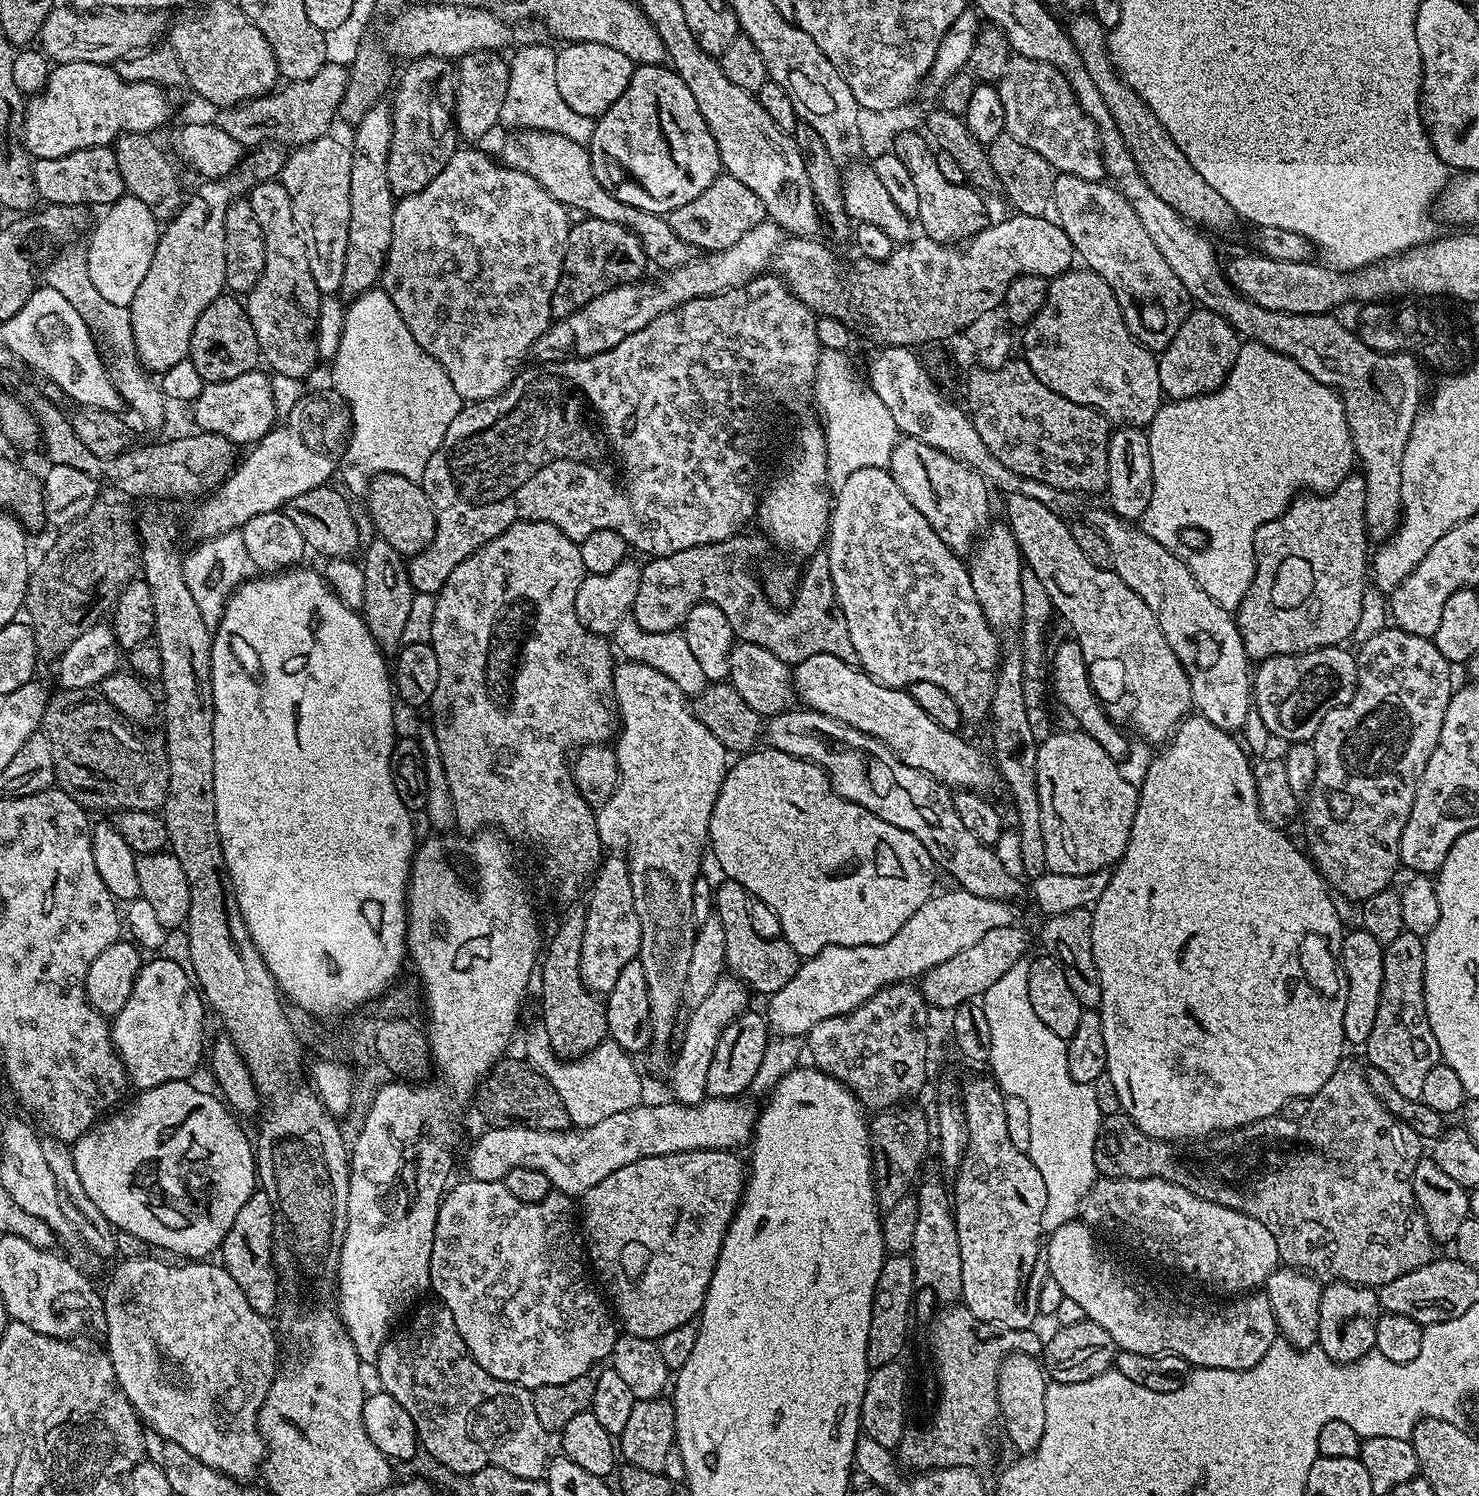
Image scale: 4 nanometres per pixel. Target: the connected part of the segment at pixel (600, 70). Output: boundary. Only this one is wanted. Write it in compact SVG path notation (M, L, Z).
M585 40L565 43L557 51L554 62L554 79L558 81L558 94L562 94L566 106L570 106L570 110L574 110L578 114L593 118L599 118L603 112L610 110L610 106L614 106L614 102L618 102L618 98L630 82L633 71L633 62L630 58L626 58L626 54L613 50L611 46L602 46Z

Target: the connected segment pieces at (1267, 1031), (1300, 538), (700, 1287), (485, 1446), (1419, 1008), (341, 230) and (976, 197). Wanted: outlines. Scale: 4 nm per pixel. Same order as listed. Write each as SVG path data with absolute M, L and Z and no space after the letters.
M1192 714L1192 715L1189 715L1189 716L1188 716L1188 717L1187 717L1187 718L1185 718L1185 719L1183 719L1183 720L1181 720L1181 721L1180 721L1180 723L1179 723L1179 725L1178 725L1178 727L1177 727L1177 729L1176 729L1176 731L1175 731L1175 732L1173 732L1173 733L1172 733L1172 735L1171 735L1171 737L1170 737L1170 739L1169 739L1169 740L1168 740L1168 741L1167 741L1167 743L1165 743L1165 744L1164 744L1164 745L1163 745L1163 747L1161 747L1161 748L1160 748L1160 749L1159 749L1159 751L1157 751L1157 752L1156 752L1156 753L1155 753L1155 755L1153 755L1153 757L1152 757L1152 761L1151 761L1151 762L1150 762L1150 770L1146 770L1146 778L1145 778L1145 779L1144 779L1144 781L1143 781L1143 782L1142 782L1142 783L1141 783L1141 784L1139 784L1139 786L1138 786L1138 795L1137 795L1137 798L1136 798L1136 813L1135 813L1135 814L1134 814L1134 822L1133 822L1133 823L1132 823L1132 829L1131 829L1131 830L1130 830L1130 838L1129 838L1129 839L1128 839L1128 845L1127 845L1127 846L1126 846L1126 850L1125 850L1125 851L1124 851L1124 857L1123 857L1123 858L1122 858L1122 859L1121 859L1121 860L1119 860L1119 862L1118 862L1118 863L1117 863L1117 864L1116 864L1116 865L1115 865L1115 867L1113 867L1113 868L1112 868L1112 869L1111 869L1111 873L1112 873L1112 880L1111 880L1111 882L1110 882L1110 883L1108 883L1108 885L1107 885L1107 886L1106 886L1106 890L1102 890L1102 898L1098 898L1098 902L1097 902L1097 903L1096 903L1096 904L1095 904L1095 906L1094 906L1094 907L1093 907L1093 908L1092 908L1092 909L1091 909L1091 913L1092 913L1092 949L1093 949L1093 950L1094 950L1094 962L1095 962L1095 963L1096 963L1096 969L1097 969L1097 970L1098 970L1098 974L1099 974L1099 975L1100 975L1100 985L1101 985L1101 986L1102 986L1102 998L1101 998L1101 999L1100 999L1100 1006L1099 1006L1099 1009L1098 1009L1098 1011L1099 1011L1099 1013L1100 1013L1100 1021L1101 1021L1101 1022L1102 1022L1102 1038L1103 1038L1103 1039L1104 1039L1104 1041L1105 1041L1105 1042L1106 1042L1106 1058L1107 1058L1107 1059L1108 1059L1108 1071L1107 1071L1107 1073L1106 1073L1106 1075L1107 1075L1107 1076L1108 1076L1108 1077L1109 1077L1109 1078L1110 1078L1110 1082L1114 1082L1114 1090L1118 1090L1118 1098L1119 1098L1119 1099L1120 1099L1120 1106L1121 1106L1121 1109L1123 1109L1123 1111L1124 1111L1124 1112L1125 1112L1125 1113L1126 1113L1126 1115L1128 1115L1128 1117L1130 1117L1130 1119L1131 1119L1131 1120L1132 1120L1132 1121L1134 1121L1134 1122L1135 1122L1135 1123L1136 1123L1136 1124L1137 1124L1137 1126L1138 1126L1138 1127L1140 1127L1140 1128L1141 1128L1141 1129L1142 1129L1142 1131L1143 1131L1143 1132L1145 1132L1145 1133L1146 1133L1146 1134L1150 1134L1150 1135L1151 1135L1151 1136L1153 1136L1153 1137L1154 1137L1154 1138L1158 1138L1158 1139L1159 1139L1159 1140L1179 1140L1179 1141L1181 1141L1181 1142L1191 1142L1191 1141L1193 1141L1193 1140L1199 1140L1199 1139L1201 1139L1201 1138L1207 1138L1207 1137L1209 1137L1209 1136L1211 1136L1211 1135L1213 1135L1213 1134L1216 1134L1216 1133L1219 1133L1219 1132L1220 1132L1220 1131L1221 1131L1221 1130L1223 1130L1223 1131L1224 1131L1224 1132L1232 1132L1232 1131L1233 1131L1233 1130L1235 1130L1235 1129L1236 1129L1236 1128L1242 1128L1242 1127L1244 1127L1244 1125L1245 1125L1245 1124L1253 1124L1253 1123L1254 1123L1254 1122L1258 1122L1258 1121L1259 1121L1259 1120L1265 1120L1265 1119L1266 1119L1266 1118L1270 1118L1270 1117L1271 1117L1271 1116L1275 1116L1275 1115L1277 1115L1277 1113L1279 1113L1279 1112L1280 1112L1280 1111L1281 1111L1281 1109L1283 1109L1283 1108L1280 1108L1280 1107L1282 1107L1282 1106L1283 1106L1283 1104L1288 1104L1288 1103L1290 1103L1290 1102L1291 1102L1291 1100L1296 1100L1296 1099L1298 1099L1298 1098L1299 1098L1299 1096L1305 1096L1305 1098L1311 1098L1311 1097L1313 1097L1313 1096L1315 1096L1315 1095L1316 1095L1316 1092L1317 1092L1317 1091L1318 1091L1318 1090L1322 1090L1322 1086L1326 1086L1326 1082L1327 1082L1327 1081L1328 1081L1328 1080L1329 1080L1329 1078L1331 1078L1331 1076L1332 1076L1332 1075L1333 1075L1333 1074L1334 1074L1334 1070L1335 1070L1335 1069L1336 1069L1336 1068L1337 1068L1337 1066L1338 1066L1338 1065L1339 1065L1339 1064L1340 1064L1340 1061L1341 1061L1341 1060L1343 1060L1343 1059L1345 1059L1345 1056L1346 1056L1346 1052L1344 1052L1344 1048L1345 1048L1345 1049L1346 1049L1346 1041L1345 1041L1345 1039L1344 1039L1344 1027L1343 1027L1343 1026L1342 1026L1342 1014L1343 1014L1343 1013L1344 1013L1344 1011L1345 1011L1345 1010L1346 1010L1346 994L1347 994L1347 993L1348 993L1348 990L1347 990L1347 987L1346 987L1346 984L1345 984L1345 981L1344 981L1344 980L1343 980L1343 979L1342 979L1342 965L1341 965L1341 963L1340 963L1340 961L1339 961L1339 958L1340 958L1340 942L1341 942L1341 940L1343 940L1343 938L1344 938L1344 933L1345 933L1345 929L1344 929L1344 928L1343 928L1343 927L1341 927L1341 928L1340 928L1340 912L1339 912L1339 910L1338 910L1338 909L1336 909L1336 904L1335 904L1335 902L1334 902L1334 901L1332 901L1332 899L1334 899L1334 896L1333 896L1333 893L1332 893L1332 892L1331 892L1331 891L1330 891L1330 889L1329 889L1329 887L1328 887L1328 885L1327 885L1327 884L1325 884L1325 883L1324 883L1324 877L1323 877L1323 876L1321 876L1321 874L1320 874L1320 871L1318 871L1318 869L1316 869L1316 865L1315 865L1315 864L1313 864L1313 863L1312 863L1312 861L1311 861L1311 859L1309 859L1309 857L1308 857L1308 856L1307 856L1307 855L1305 855L1305 853L1304 853L1304 852L1303 852L1303 851L1301 851L1301 849L1300 849L1300 852L1301 852L1301 853L1300 853L1300 852L1299 852L1299 850L1298 850L1298 849L1296 849L1296 844L1295 844L1295 842L1294 842L1294 841L1292 841L1292 840L1291 840L1291 838L1290 838L1290 837L1288 837L1288 836L1287 836L1287 835L1288 835L1288 834L1289 834L1289 833L1288 833L1288 832L1287 832L1287 831L1284 831L1284 830L1281 830L1281 829L1279 829L1279 828L1276 828L1276 827L1275 827L1275 826L1274 826L1274 825L1272 825L1272 824L1271 824L1271 823L1270 823L1270 822L1266 822L1266 821L1265 821L1265 820L1264 820L1264 815L1263 815L1263 814L1262 814L1262 810L1261 810L1261 809L1260 809L1260 803L1259 803L1259 802L1258 802L1258 794L1257 794L1257 793L1256 793L1256 779L1255 779L1255 778L1254 778L1254 774L1253 774L1253 773L1252 773L1252 764L1251 764L1251 763L1250 763L1250 759L1249 759L1249 760L1248 760L1248 756L1247 756L1247 754L1246 754L1246 753L1244 753L1244 752L1243 752L1243 750L1242 750L1242 749L1240 749L1240 744L1239 744L1239 742L1238 742L1238 741L1236 741L1236 739L1237 739L1237 737L1236 737L1236 736L1235 736L1235 735L1233 735L1233 733L1231 733L1231 732L1227 732L1227 731L1226 731L1226 730L1222 730L1222 729L1221 729L1221 728L1219 728L1219 727L1218 727L1218 726L1214 726L1214 722L1210 722L1210 721L1209 721L1209 720L1207 720L1207 719L1206 719L1206 718L1205 718L1205 717L1204 717L1204 716L1201 716L1201 715L1199 715L1199 714Z
M1349 474L1333 492L1323 494L1304 494L1291 501L1288 508L1278 518L1258 526L1256 531L1256 573L1252 579L1250 590L1242 598L1239 608L1235 609L1236 625L1240 628L1242 642L1246 654L1253 661L1259 662L1267 656L1298 656L1301 652L1309 652L1315 648L1335 648L1351 641L1355 634L1355 627L1362 613L1362 596L1366 581L1370 576L1370 541L1368 527L1364 521L1364 507L1366 506L1366 486L1363 475Z
M705 1150L642 1158L622 1166L622 1170L614 1170L584 1193L582 1232L588 1235L586 1256L594 1272L596 1267L599 1283L602 1288L604 1283L603 1291L618 1320L620 1315L619 1323L622 1328L624 1323L627 1335L658 1342L670 1330L693 1323L699 1317L724 1236L744 1196L746 1164L736 1156L739 1155L732 1150Z
M439 1302L423 1304L411 1313L412 1321L401 1332L400 1329L393 1331L374 1361L376 1372L380 1375L379 1387L389 1392L400 1403L402 1410L410 1414L419 1447L442 1462L442 1466L446 1466L452 1474L471 1474L493 1464L510 1470L510 1474L518 1478L541 1479L548 1467L550 1452L544 1449L546 1433L542 1422L538 1422L531 1391L520 1384L502 1382L482 1370L468 1351L462 1334L458 1334L454 1314L450 1314L447 1306Z
M1404 931L1394 942L1384 945L1382 962L1382 994L1378 1002L1378 1014L1374 1018L1374 1030L1366 1045L1368 1064L1382 1070L1394 1087L1406 1098L1418 1100L1429 1070L1441 1063L1438 1038L1430 1030L1430 1018L1426 1014L1424 997L1425 937Z
M326 135L318 138L309 144L299 145L295 150L287 153L284 161L284 170L282 173L282 183L286 186L286 194L290 194L290 202L294 206L294 218L296 225L300 228L300 233L304 235L306 242L306 250L310 258L310 274L314 274L314 286L318 286L321 294L336 294L339 293L342 286L342 272L345 269L346 248L347 248L347 232L350 226L350 170L351 170L351 154L350 148L343 139L335 136Z
M901 130L890 151L891 155L904 163L906 170L910 170L910 179L913 180L918 193L918 214L915 219L924 227L921 228L923 235L938 242L953 246L967 242L989 223L990 217L984 213L985 197L967 183L946 182L946 178L942 178L938 170L933 145L919 131L917 132Z

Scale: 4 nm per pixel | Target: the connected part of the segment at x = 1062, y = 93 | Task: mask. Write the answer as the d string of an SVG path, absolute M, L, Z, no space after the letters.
M1013 55L998 87L1002 110L1006 113L1004 131L1007 135L1018 138L1018 142L1030 146L1030 150L1038 150L1057 173L1087 180L1105 179L1099 130L1082 106L1078 106L1070 82L1066 82L1059 70L1049 64Z

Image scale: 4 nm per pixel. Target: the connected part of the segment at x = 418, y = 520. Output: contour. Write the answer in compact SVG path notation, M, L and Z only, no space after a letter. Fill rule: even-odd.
M381 472L372 477L367 485L368 512L372 515L372 524L377 528L379 539L390 542L394 550L398 550L406 558L417 556L430 542L436 533L436 515L432 509L432 503L423 487L417 481Z

